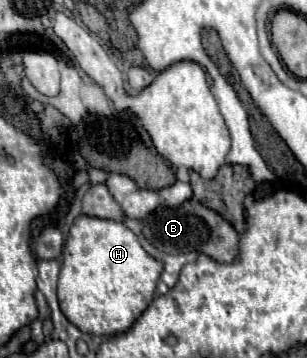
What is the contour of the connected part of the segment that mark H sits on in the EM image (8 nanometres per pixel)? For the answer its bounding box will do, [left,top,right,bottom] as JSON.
[59,214,163,336]

